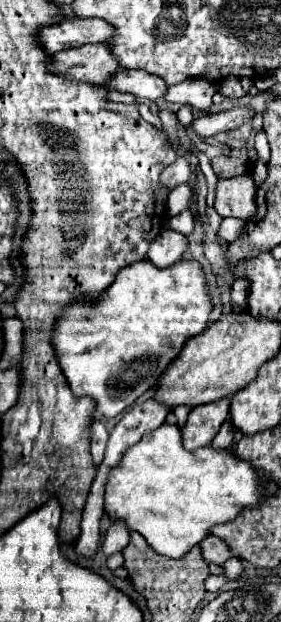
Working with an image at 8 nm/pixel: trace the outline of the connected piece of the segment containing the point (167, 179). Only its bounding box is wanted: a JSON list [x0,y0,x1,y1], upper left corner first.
[163,156,191,188]

